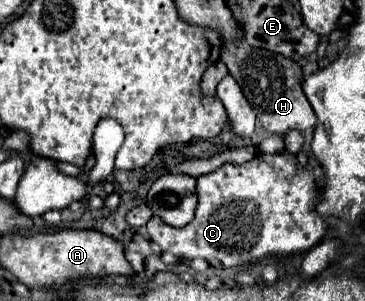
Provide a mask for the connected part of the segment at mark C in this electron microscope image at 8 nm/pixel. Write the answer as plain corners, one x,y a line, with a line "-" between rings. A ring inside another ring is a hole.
283,150
279,154
259,154
251,162
241,165
225,164
221,168
197,178
197,194
199,194
199,206
195,212
195,218
185,228
175,228
165,224
163,220
153,216
145,230
147,236
161,246
163,252
171,252
175,258
181,260
219,260
225,268
237,268
245,262
263,258
267,254
283,256
293,252
303,252
313,248
317,242
323,240
327,234
327,222
317,214
315,206
323,200
323,194
317,186
317,178
313,174
313,168
305,166
299,168
295,154

